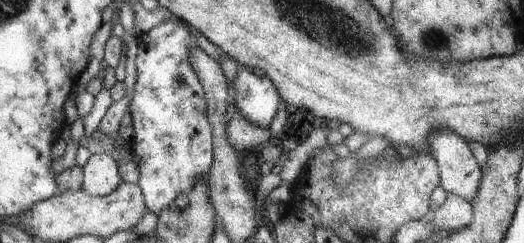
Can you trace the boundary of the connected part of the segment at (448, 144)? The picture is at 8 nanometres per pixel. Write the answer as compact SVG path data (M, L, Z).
M437 127L429 136L429 154L434 157L441 172L441 185L448 193L455 193L471 202L481 188L483 168L469 149L467 140L447 127Z

